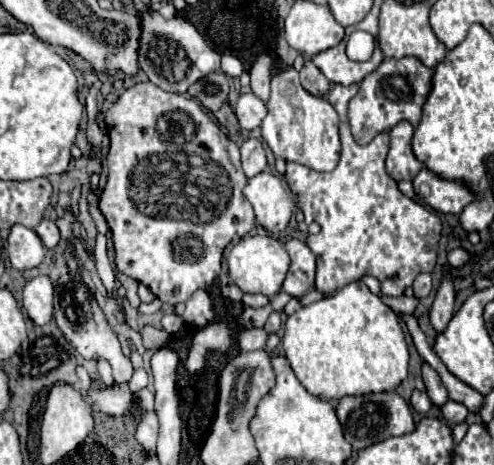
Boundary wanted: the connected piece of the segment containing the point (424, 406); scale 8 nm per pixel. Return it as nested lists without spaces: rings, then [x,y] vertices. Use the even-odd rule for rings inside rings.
[[[418,389],[412,393],[410,403],[412,403],[412,407],[414,407],[418,413],[426,413],[426,411],[432,407],[432,401],[428,399],[428,395],[426,395],[424,391],[418,391]]]

